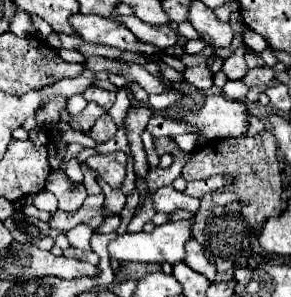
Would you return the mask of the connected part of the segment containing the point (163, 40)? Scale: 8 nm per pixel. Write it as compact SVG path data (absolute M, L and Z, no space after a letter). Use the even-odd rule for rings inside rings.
M112 16L112 20L120 20L124 22L140 40L150 42L162 50L176 46L180 42L180 36L176 34L174 28L170 26L152 26L152 24L144 24L140 22L140 18L136 16Z

